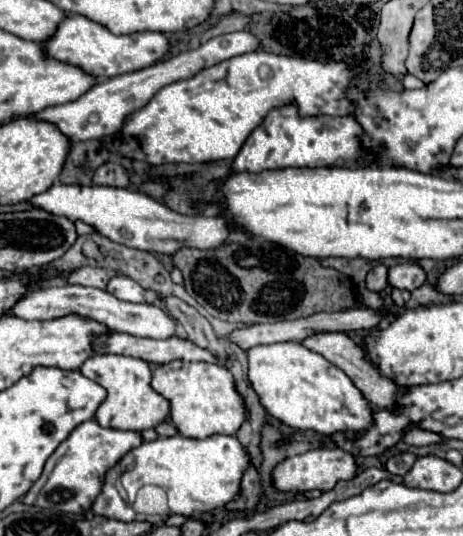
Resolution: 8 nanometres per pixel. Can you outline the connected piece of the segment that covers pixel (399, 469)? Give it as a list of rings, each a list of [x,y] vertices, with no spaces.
[[[399,452],[399,454],[395,454],[395,456],[391,456],[391,458],[387,460],[387,470],[389,470],[391,474],[405,476],[405,474],[411,470],[415,458],[417,458],[417,456],[411,454],[411,452]]]

